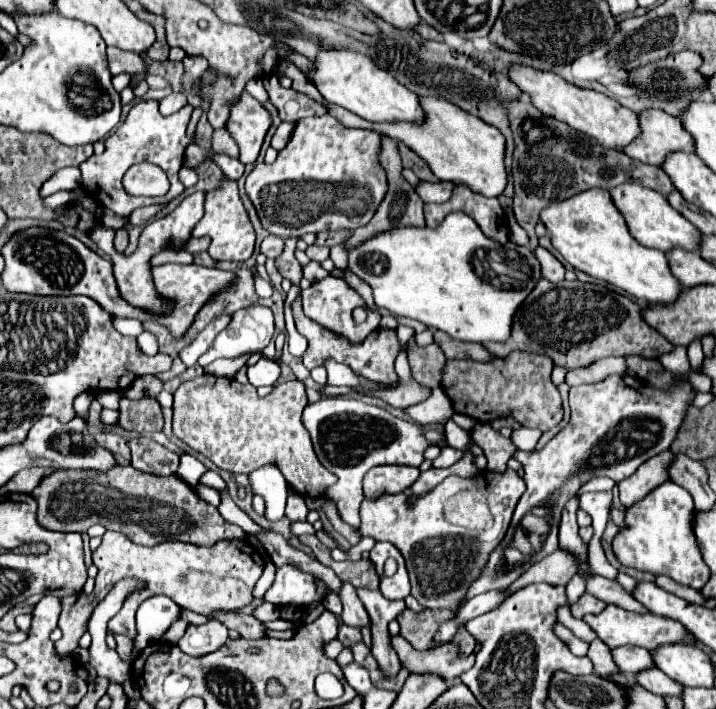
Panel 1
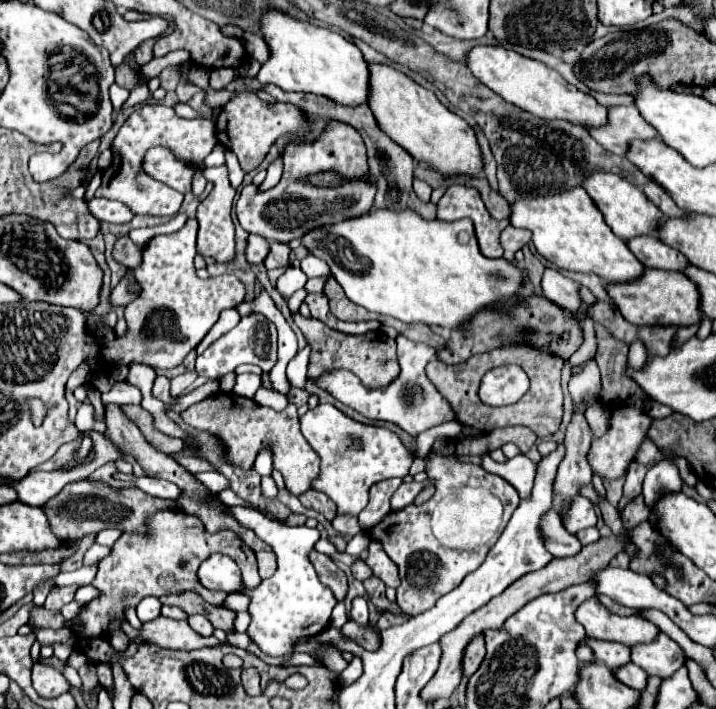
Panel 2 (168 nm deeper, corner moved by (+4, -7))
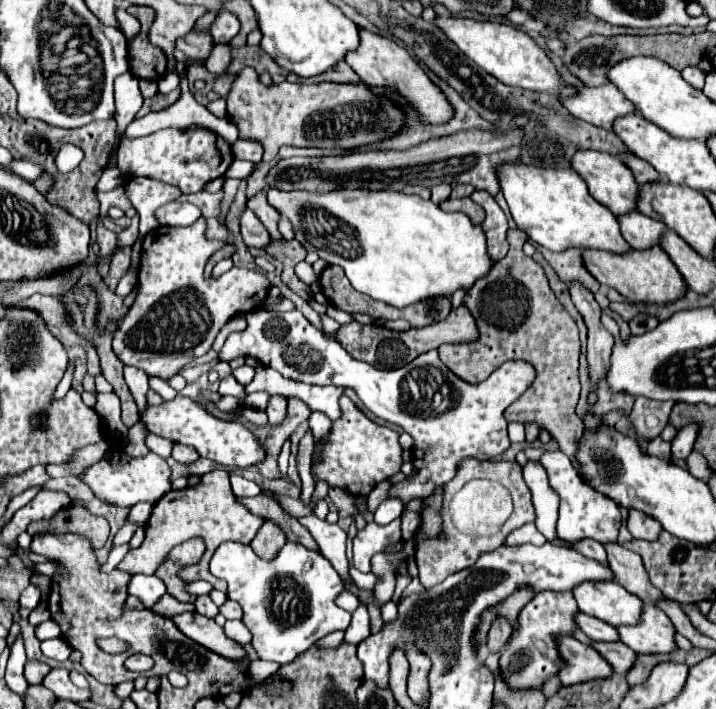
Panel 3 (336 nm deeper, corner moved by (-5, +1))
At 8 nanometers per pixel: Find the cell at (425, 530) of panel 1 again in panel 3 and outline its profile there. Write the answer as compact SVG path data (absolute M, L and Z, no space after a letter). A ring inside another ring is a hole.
M466 459L466 463L462 463L462 467L458 469L458 475L444 487L442 517L444 517L444 533L450 535L450 539L446 543L438 543L438 539L426 539L426 541L420 541L416 547L420 581L426 589L442 583L454 571L462 571L462 569L470 567L470 563L474 563L474 559L478 559L478 555L502 545L512 529L522 527L526 523L534 523L536 513L534 513L530 489L522 477L522 467L516 461L512 461L512 465L510 465L506 461ZM470 479L474 479L474 481L470 481ZM486 479L498 481L498 483L490 483ZM506 489L510 489L510 491L506 491ZM460 531L470 531L472 535L464 535Z

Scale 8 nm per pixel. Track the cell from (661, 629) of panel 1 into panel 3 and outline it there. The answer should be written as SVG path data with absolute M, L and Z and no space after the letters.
M584 581L572 589L578 609L614 627L634 625L642 613L642 601L614 581Z

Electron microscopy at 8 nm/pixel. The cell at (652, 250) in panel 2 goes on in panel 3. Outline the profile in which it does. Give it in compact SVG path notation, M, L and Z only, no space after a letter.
M630 211L616 217L620 231L632 249L646 249L658 245L660 235L666 231L666 225L660 221L642 215L640 211Z

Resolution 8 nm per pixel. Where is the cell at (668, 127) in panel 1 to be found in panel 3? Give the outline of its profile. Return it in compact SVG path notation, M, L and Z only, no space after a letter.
M612 83L600 87L576 87L574 95L558 97L558 101L574 117L608 131L610 123L614 123L618 115L628 115L634 111L634 105Z

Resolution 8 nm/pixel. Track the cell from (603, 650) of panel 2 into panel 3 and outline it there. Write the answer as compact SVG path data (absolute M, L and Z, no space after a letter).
M578 611L574 615L574 623L580 631L584 631L592 641L618 641L618 631L616 627L596 619L596 617L590 617L582 611Z

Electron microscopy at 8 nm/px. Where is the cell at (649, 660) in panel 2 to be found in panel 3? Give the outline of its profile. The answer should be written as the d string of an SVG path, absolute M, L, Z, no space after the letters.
M646 603L642 609L642 619L636 625L620 625L616 627L620 641L634 649L636 653L670 653L676 649L674 643L674 625L670 617Z

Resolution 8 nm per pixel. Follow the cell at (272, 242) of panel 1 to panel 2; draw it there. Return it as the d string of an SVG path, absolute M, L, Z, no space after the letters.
M249 235L247 261L249 261L251 265L263 263L267 255L269 255L269 241L267 241L267 239L261 239L259 235Z

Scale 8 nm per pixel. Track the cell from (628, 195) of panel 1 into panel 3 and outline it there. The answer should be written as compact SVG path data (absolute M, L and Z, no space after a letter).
M578 149L574 153L574 157L572 157L572 167L586 181L590 195L598 203L604 203L614 215L622 215L622 213L628 213L628 211L636 209L638 183L634 181L632 171L628 167L624 167L624 163L620 161L620 157L610 155L610 153L602 153L602 151Z

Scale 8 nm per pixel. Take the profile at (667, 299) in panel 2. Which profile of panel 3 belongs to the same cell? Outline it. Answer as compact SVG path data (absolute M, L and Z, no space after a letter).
M658 245L650 249L630 249L624 255L602 249L582 249L582 261L586 271L600 285L616 289L620 295L628 297L634 303L668 303L678 299L678 295L682 295L682 291L686 289L682 275L678 275L678 269L670 263L670 257Z

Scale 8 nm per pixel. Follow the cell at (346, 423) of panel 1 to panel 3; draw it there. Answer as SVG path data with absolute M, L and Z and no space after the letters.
M342 395L340 407L344 415L332 425L328 441L320 445L320 461L314 467L314 475L330 485L346 489L350 495L368 495L374 485L400 471L402 447L398 443L398 433L370 421L346 395Z

